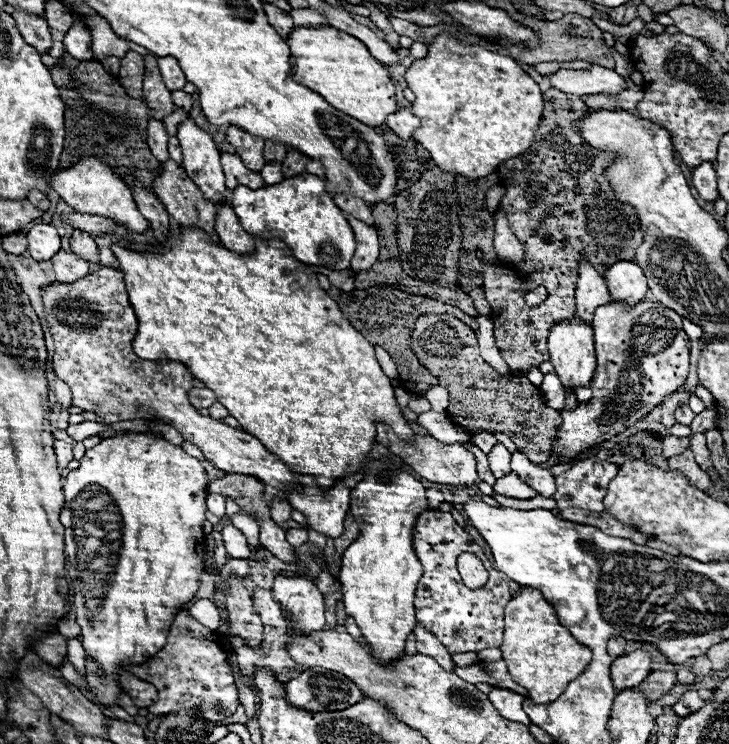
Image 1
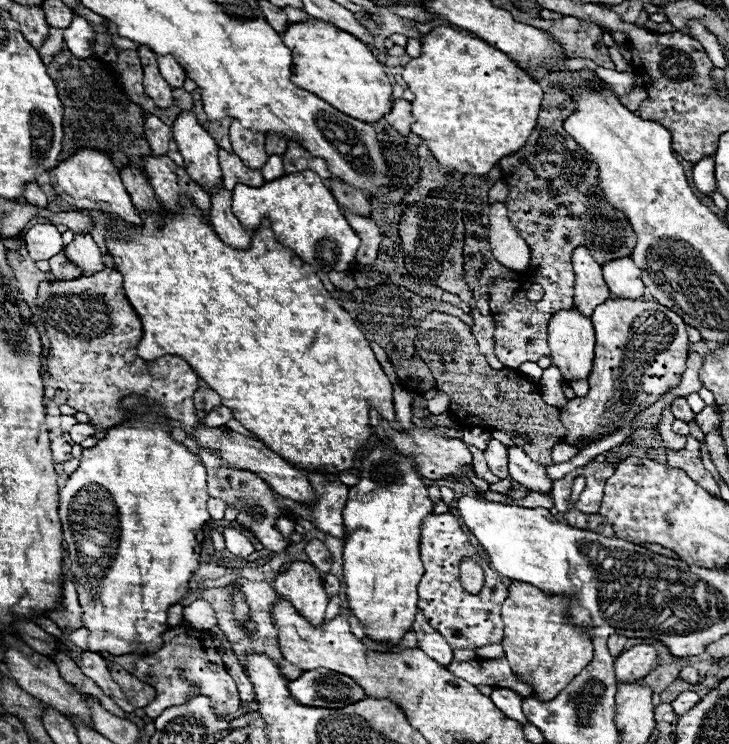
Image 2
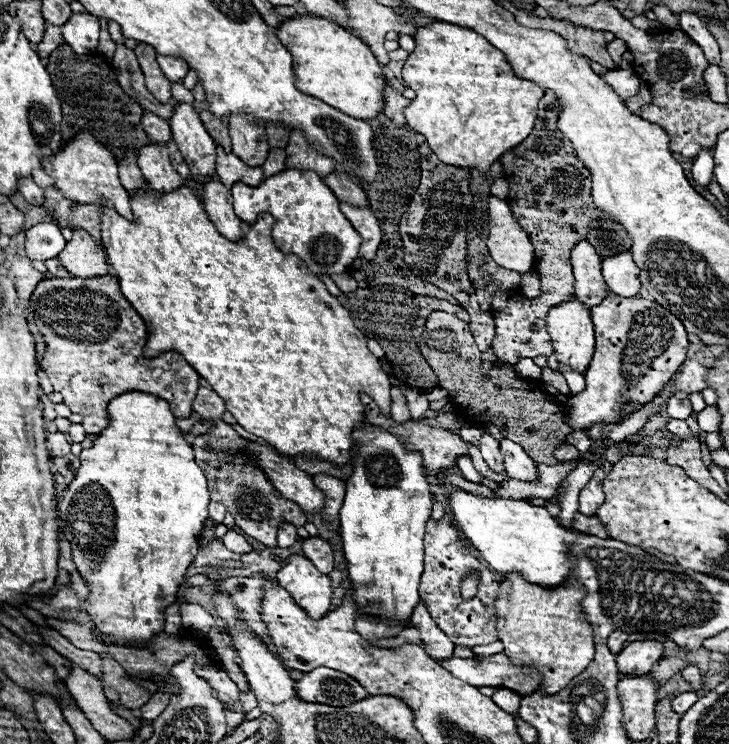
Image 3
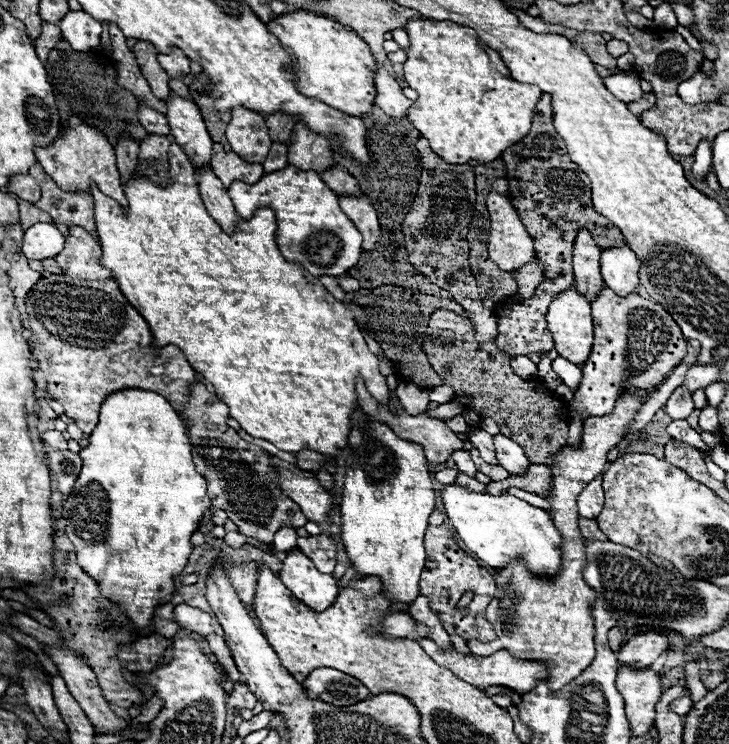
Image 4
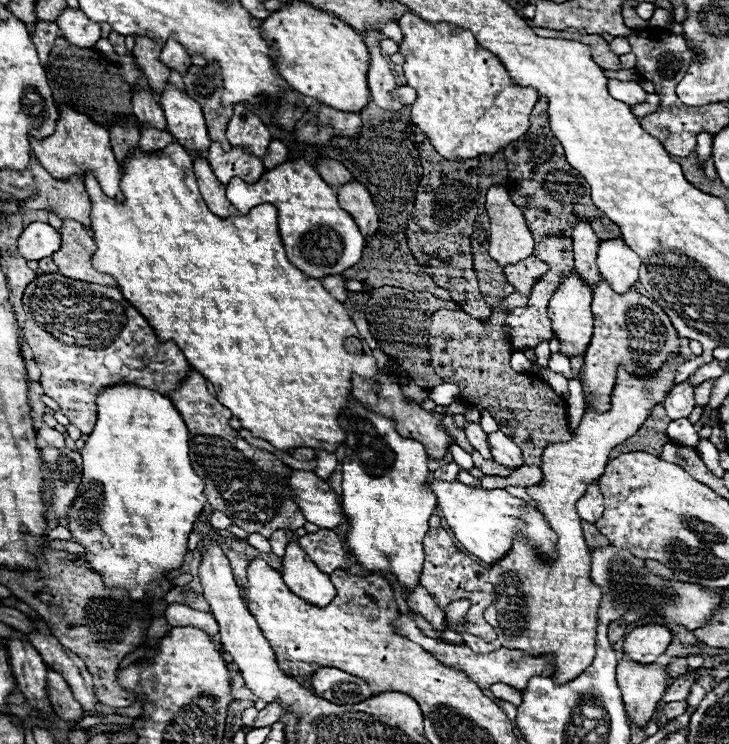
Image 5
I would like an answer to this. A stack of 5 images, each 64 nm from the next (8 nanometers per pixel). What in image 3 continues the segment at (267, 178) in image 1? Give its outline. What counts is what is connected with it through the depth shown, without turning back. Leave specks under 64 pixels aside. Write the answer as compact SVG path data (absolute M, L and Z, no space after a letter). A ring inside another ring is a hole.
M280 148L278 150L270 150L270 154L268 154L268 158L266 158L264 166L262 166L264 178L270 178L270 176L282 172L284 170L284 160L286 160L284 150L280 150Z

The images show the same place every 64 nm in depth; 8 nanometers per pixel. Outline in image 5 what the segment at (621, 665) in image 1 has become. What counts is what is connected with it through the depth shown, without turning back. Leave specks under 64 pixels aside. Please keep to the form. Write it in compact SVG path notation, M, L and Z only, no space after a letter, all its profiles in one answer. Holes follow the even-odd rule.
M650 624L634 628L624 640L624 654L640 664L652 664L672 640L672 632L666 626Z

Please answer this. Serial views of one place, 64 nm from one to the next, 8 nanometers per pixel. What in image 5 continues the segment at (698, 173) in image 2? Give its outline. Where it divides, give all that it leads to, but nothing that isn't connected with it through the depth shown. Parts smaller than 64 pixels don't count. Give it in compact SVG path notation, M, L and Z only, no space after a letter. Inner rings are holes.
M700 134L698 136L698 146L696 146L698 162L704 164L712 156L712 134Z

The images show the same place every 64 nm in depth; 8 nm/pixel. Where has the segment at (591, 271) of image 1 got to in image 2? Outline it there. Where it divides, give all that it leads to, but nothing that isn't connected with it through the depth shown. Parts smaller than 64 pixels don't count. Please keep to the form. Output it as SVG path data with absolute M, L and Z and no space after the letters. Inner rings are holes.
M576 248L576 252L572 254L572 264L576 272L574 306L584 316L592 316L594 308L610 298L608 286L602 278L602 266L594 262L586 248Z

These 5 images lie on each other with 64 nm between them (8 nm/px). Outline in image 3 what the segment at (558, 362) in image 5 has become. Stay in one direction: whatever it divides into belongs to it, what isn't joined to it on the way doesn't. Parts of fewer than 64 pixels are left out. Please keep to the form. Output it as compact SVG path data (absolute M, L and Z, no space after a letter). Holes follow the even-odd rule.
M562 364L558 366L558 372L564 374L564 378L568 380L568 386L570 386L570 392L572 392L572 394L578 394L578 392L582 392L582 390L586 388L586 382L584 382L584 376L582 376L582 374L578 374L578 372L568 372L568 368L564 368Z

